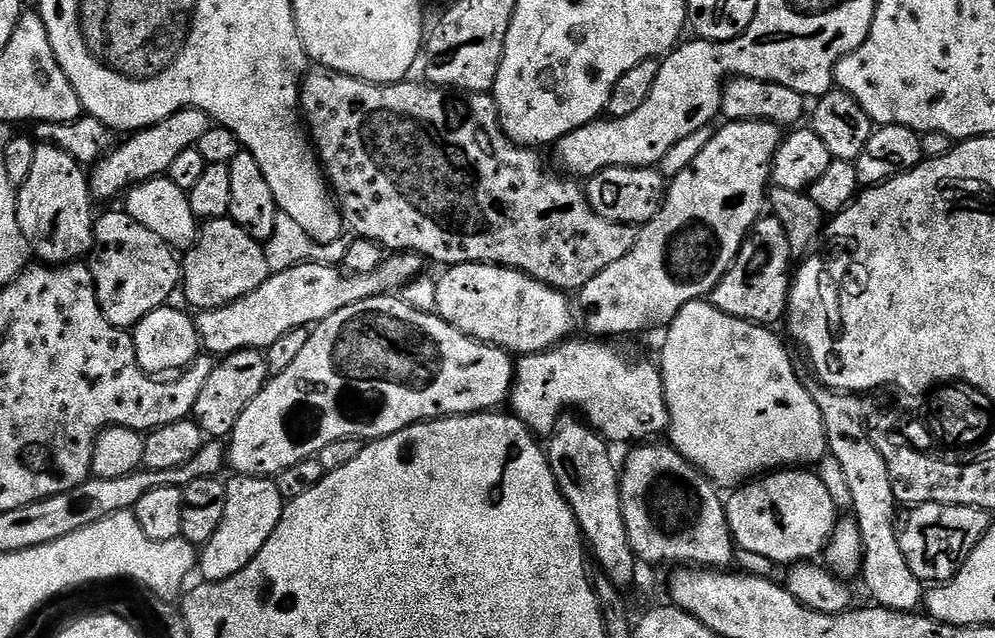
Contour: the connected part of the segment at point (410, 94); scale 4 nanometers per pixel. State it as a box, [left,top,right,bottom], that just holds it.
[300,66,637,294]

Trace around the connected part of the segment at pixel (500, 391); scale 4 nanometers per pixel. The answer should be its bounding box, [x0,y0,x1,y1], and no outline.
[226,294,516,478]

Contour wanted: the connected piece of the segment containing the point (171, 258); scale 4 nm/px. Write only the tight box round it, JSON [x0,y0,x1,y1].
[86,210,182,330]

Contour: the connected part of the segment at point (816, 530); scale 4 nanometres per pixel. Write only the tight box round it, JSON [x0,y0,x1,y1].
[726,466,838,566]

